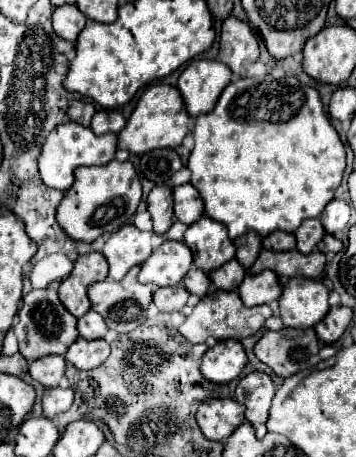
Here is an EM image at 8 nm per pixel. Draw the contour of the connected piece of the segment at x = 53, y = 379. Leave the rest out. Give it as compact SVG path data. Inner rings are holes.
M45 355L29 365L29 375L43 387L57 387L65 375L65 359L61 355Z

